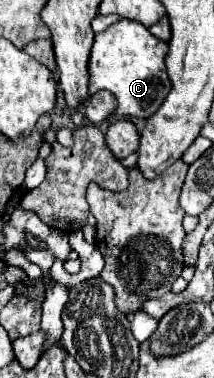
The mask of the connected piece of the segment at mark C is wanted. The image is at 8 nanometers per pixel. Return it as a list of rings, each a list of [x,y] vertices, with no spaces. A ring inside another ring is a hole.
[[[118,20],[116,24],[108,26],[104,32],[94,36],[94,44],[90,50],[90,92],[88,96],[96,94],[98,90],[108,90],[116,96],[118,108],[112,112],[114,120],[130,120],[130,118],[148,118],[150,114],[154,114],[160,104],[164,102],[164,98],[170,92],[170,80],[166,74],[166,66],[164,66],[164,56],[168,52],[168,44],[154,38],[146,26],[134,22],[134,20]]]

